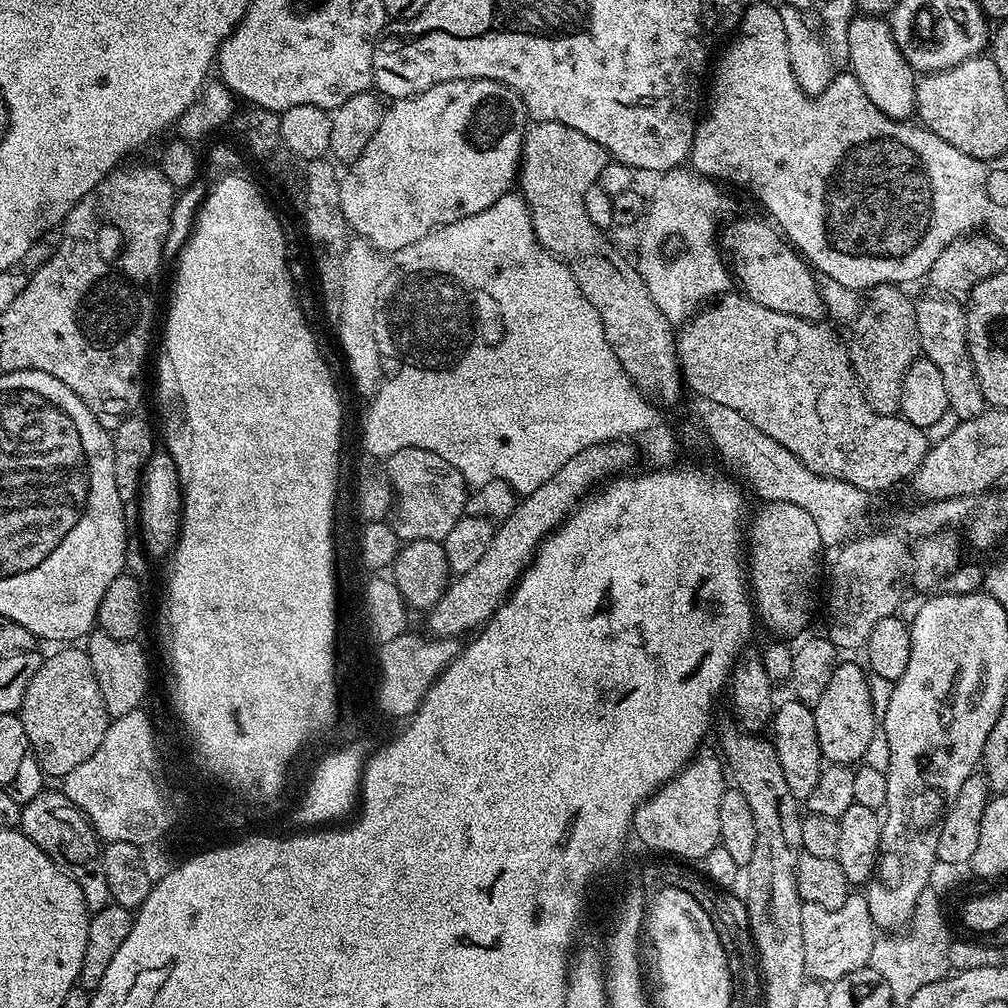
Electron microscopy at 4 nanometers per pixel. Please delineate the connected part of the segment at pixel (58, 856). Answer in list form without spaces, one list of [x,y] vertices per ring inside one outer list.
[[[45,790],[30,798],[30,802],[23,804],[20,809],[18,828],[26,838],[30,838],[30,842],[34,842],[34,846],[38,846],[38,850],[42,850],[66,875],[78,882],[89,913],[113,903],[110,886],[106,882],[102,841],[92,829],[88,817],[74,807],[63,791]]]

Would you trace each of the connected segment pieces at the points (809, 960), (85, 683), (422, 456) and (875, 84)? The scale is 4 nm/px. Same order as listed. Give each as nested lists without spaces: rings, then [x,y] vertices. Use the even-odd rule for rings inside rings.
[[[849,894],[838,910],[826,910],[826,906],[801,903],[802,947],[806,958],[805,973],[811,979],[831,982],[854,970],[869,967],[871,950],[878,937],[876,923],[870,918],[867,895]]]
[[[80,646],[61,647],[64,649],[49,660],[48,657],[41,659],[38,674],[34,674],[30,686],[26,686],[26,698],[22,698],[18,713],[22,726],[26,726],[26,738],[30,738],[30,746],[34,746],[40,769],[48,778],[63,778],[74,766],[82,766],[82,762],[102,746],[110,723],[94,666],[90,666],[87,651],[76,647]]]
[[[403,448],[390,454],[383,461],[384,471],[388,474],[388,481],[392,483],[394,493],[394,512],[400,515],[394,520],[396,536],[401,542],[410,540],[438,540],[443,541],[450,530],[454,530],[456,523],[466,514],[464,508],[468,504],[469,485],[465,484],[462,474],[446,458],[438,458],[430,450],[421,448]]]
[[[853,15],[853,20],[847,21],[848,35],[846,37],[846,49],[848,48],[848,64],[853,78],[858,82],[862,94],[870,100],[882,112],[882,114],[905,122],[913,119],[916,111],[916,81],[917,73],[902,58],[902,52],[898,50],[892,37],[892,27],[887,19],[878,16]]]

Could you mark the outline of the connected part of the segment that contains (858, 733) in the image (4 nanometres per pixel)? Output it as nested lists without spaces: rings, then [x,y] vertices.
[[[837,663],[826,691],[812,708],[814,726],[818,726],[818,746],[830,764],[859,765],[866,754],[866,746],[870,746],[870,738],[874,738],[878,730],[878,713],[872,705],[868,685],[870,676],[861,665],[860,668],[856,664]]]

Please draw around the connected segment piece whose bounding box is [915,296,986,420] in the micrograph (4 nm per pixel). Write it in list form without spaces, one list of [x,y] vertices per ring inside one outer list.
[[[933,297],[918,300],[915,303],[915,326],[918,330],[920,352],[942,373],[949,411],[954,416],[956,414],[957,419],[972,420],[985,411],[986,405],[969,356],[967,313],[953,299]]]

